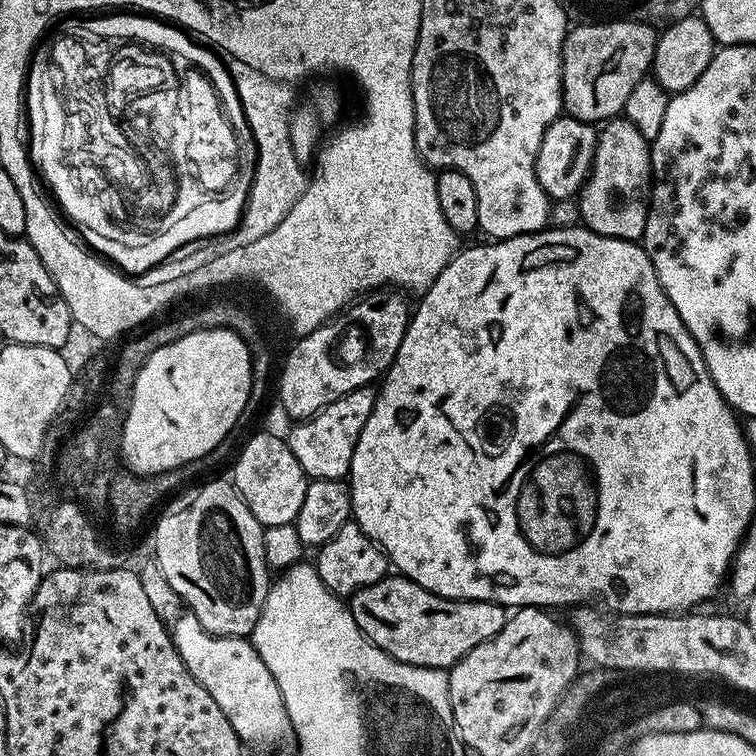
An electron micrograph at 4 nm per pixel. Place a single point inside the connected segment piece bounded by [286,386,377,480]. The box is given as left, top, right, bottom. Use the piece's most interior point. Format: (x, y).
(324, 444)

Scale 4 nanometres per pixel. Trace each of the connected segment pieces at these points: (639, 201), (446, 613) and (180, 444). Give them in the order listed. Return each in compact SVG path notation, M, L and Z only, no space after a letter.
M613 118L599 129L596 137L596 149L592 159L592 170L584 183L578 197L580 202L580 219L583 227L589 228L610 238L619 240L643 241L648 217L648 202L652 195L652 150L650 142L642 134L638 134L638 126L634 126L623 118Z
M399 574L383 576L350 598L354 622L388 656L423 668L450 669L474 646L482 646L508 621L505 605L489 600L451 600Z
M229 328L202 329L196 333L186 334L184 337L178 338L176 341L170 342L161 349L154 350L154 354L150 354L150 358L146 358L146 362L142 366L142 370L138 370L138 378L134 382L130 393L130 399L126 404L124 414L124 426L120 429L120 442L118 445L118 456L124 459L123 467L137 476L156 476L163 472L174 471L175 468L182 468L188 463L194 462L203 456L210 454L211 451L219 449L232 432L232 426L239 422L240 415L244 412L244 407L249 407L251 398L252 384L252 349L248 341L244 340L239 333Z

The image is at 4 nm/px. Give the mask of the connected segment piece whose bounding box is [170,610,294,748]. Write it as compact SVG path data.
M181 611L171 621L170 631L172 644L178 650L186 670L218 702L222 714L234 726L238 738L245 745L257 744L260 748L276 748L279 744L292 744L294 733L290 714L286 710L286 702L282 698L282 690L278 682L274 682L274 674L270 674L270 666L262 662L262 654L252 645L251 639L242 636L215 636L210 634L194 618L190 611Z

